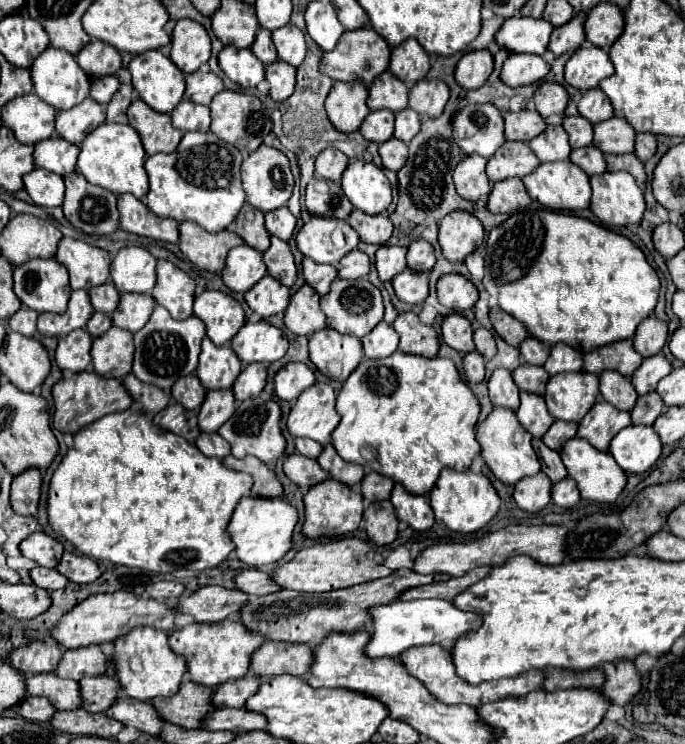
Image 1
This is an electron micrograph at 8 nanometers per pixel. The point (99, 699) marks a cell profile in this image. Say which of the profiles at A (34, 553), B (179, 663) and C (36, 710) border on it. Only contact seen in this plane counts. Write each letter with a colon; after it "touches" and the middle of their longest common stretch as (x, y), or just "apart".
A: apart
B: touches (119, 683)
C: apart

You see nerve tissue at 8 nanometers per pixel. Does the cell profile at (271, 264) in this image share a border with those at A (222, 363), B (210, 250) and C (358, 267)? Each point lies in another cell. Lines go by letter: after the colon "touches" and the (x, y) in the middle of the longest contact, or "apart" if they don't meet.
A: apart
B: apart
C: apart

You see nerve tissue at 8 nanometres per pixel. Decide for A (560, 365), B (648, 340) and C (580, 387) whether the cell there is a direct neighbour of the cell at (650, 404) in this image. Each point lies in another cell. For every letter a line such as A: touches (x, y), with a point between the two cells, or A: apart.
A: apart
B: apart
C: apart

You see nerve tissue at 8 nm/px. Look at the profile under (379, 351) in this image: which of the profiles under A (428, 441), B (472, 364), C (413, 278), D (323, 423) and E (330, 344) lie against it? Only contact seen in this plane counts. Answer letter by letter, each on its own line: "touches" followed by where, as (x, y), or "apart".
A: touches (380, 358)
B: apart
C: apart
D: apart
E: touches (362, 348)

